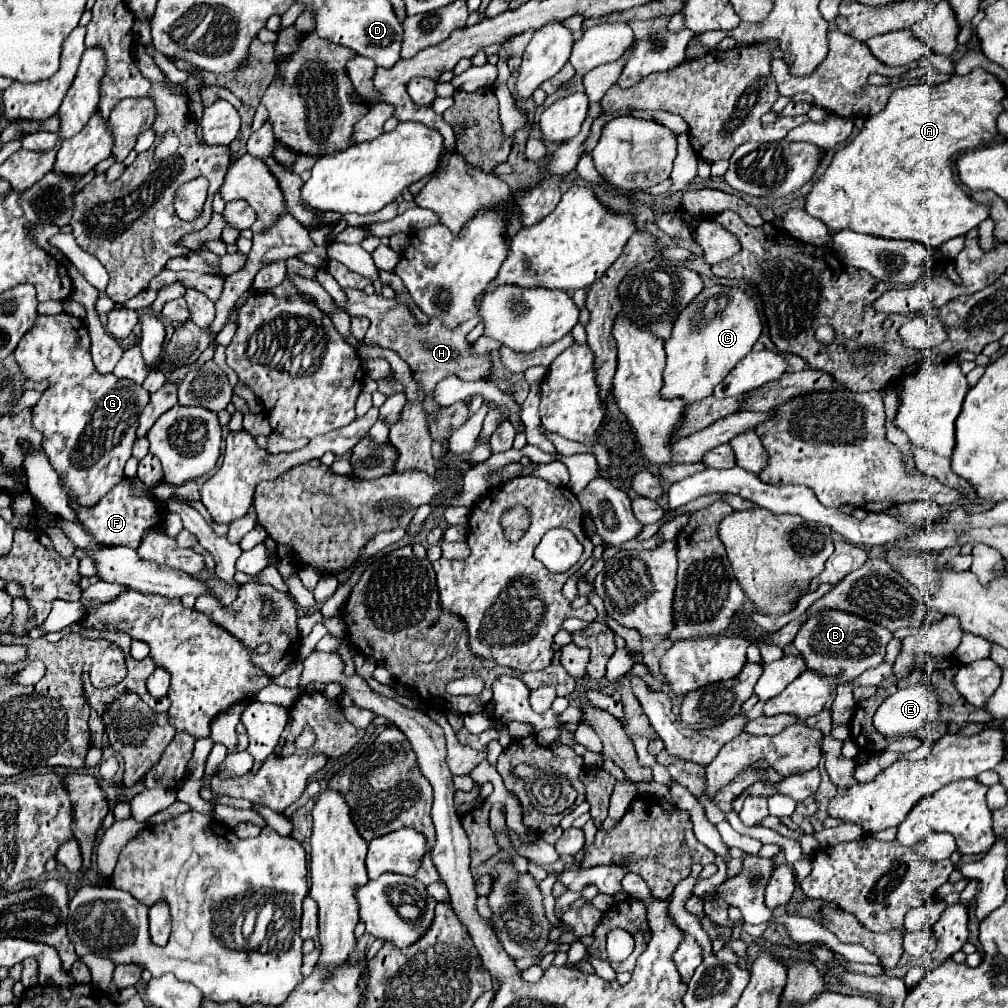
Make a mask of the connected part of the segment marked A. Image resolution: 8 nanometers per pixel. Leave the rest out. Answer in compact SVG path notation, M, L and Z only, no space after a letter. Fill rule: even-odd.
M974 68L966 76L954 74L948 82L938 86L914 84L896 88L886 108L868 118L860 134L836 152L822 180L814 184L812 192L808 194L806 212L824 220L832 232L848 228L854 232L878 234L884 238L918 240L928 248L938 248L942 242L966 234L990 216L990 206L972 202L960 184L956 184L952 164L960 154L996 142L996 118L1004 110L1004 96L1006 90L1002 82L982 68Z

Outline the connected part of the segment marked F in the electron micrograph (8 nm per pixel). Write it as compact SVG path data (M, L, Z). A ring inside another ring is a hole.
M122 480L118 486L114 486L114 490L110 490L110 494L106 494L106 498L102 498L102 502L98 502L98 506L94 506L94 510L78 510L76 512L80 522L90 528L90 532L96 536L96 540L102 546L130 546L136 548L140 544L140 536L142 532L156 524L156 508L148 498L136 498L130 494L130 488L126 484L126 480Z

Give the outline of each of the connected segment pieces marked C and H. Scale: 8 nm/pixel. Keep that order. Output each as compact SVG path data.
M710 286L686 310L680 312L666 348L664 370L664 398L682 396L690 404L700 402L712 394L714 386L744 358L762 334L762 320L752 296L738 286Z
M344 290L344 292L348 294L346 312L350 316L366 316L372 322L366 332L366 344L378 344L382 348L390 348L398 352L408 362L408 366L416 372L416 378L424 384L426 394L432 394L436 382L444 380L450 374L456 374L462 380L488 378L488 368L490 368L488 356L470 354L470 346L466 344L466 334L476 326L478 316L454 330L446 330L436 318L432 318L426 326L418 326L418 322L410 314L410 308L398 304L396 300L386 300L378 294L368 296L362 290Z

